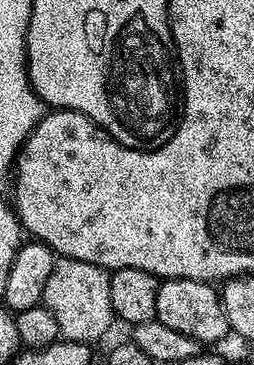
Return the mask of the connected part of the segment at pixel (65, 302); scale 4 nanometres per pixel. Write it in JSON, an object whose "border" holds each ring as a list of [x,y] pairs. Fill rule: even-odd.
{"border":[[[61,256],[55,260],[41,302],[54,315],[65,340],[92,345],[109,331],[116,319],[110,300],[110,277],[109,270],[85,260]]]}

